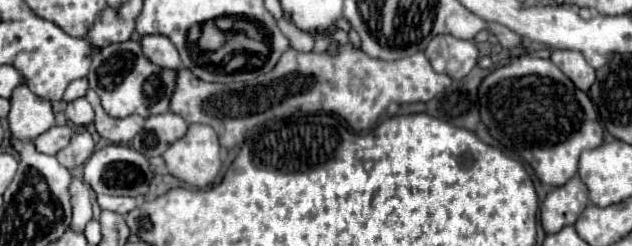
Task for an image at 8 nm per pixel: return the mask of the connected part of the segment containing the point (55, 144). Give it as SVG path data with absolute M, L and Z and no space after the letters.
M53 126L47 132L33 138L33 144L35 144L37 152L57 154L57 150L61 150L61 148L65 148L69 144L69 134L71 132L73 130L69 126Z

